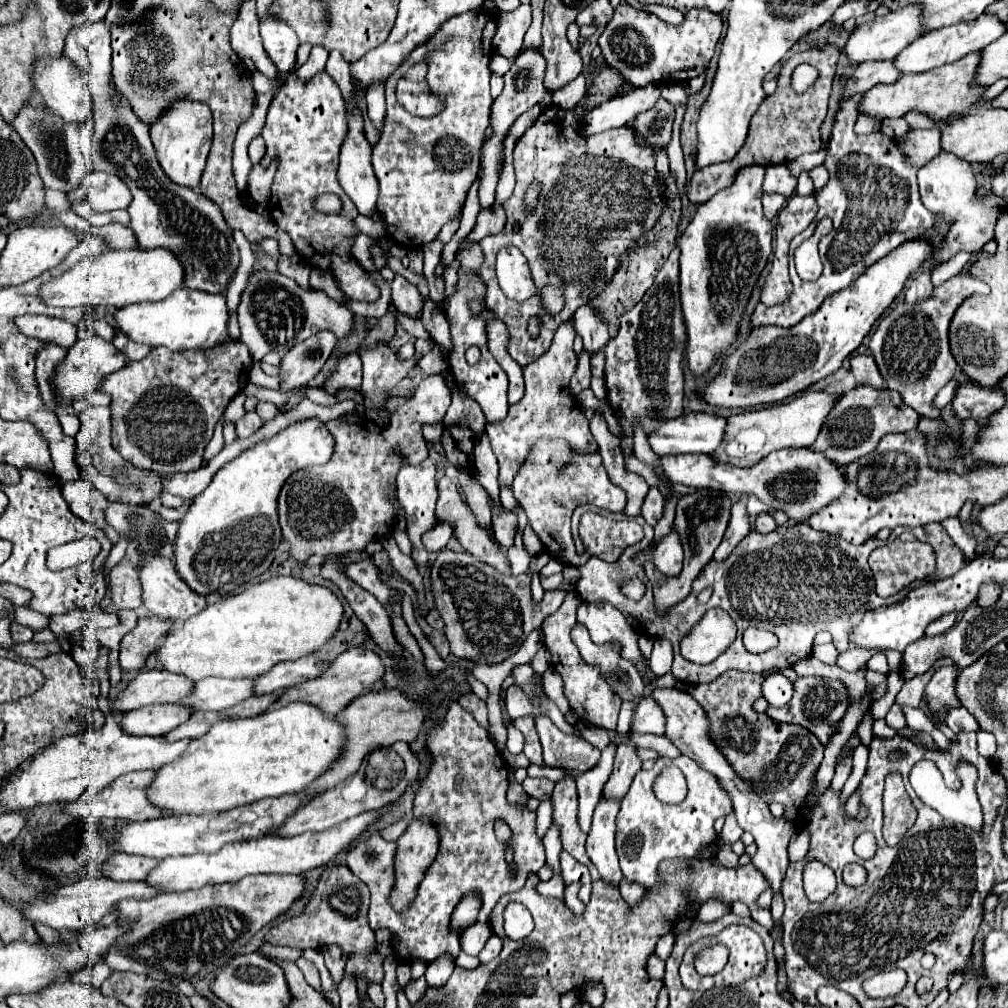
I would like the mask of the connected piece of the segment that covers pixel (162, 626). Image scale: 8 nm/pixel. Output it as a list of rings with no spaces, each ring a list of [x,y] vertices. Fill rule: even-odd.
[[[141,615],[135,629],[131,629],[121,639],[121,669],[137,671],[143,667],[145,659],[151,655],[151,649],[163,639],[163,635],[173,627],[175,619],[163,619],[157,615]]]

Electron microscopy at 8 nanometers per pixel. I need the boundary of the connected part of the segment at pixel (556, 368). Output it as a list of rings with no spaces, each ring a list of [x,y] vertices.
[[[561,323],[555,331],[553,343],[547,353],[543,353],[537,361],[527,365],[523,369],[525,377],[525,397],[523,401],[509,407],[509,413],[503,421],[487,423],[487,435],[491,439],[493,453],[499,459],[499,483],[507,483],[511,487],[511,477],[519,471],[519,465],[523,463],[523,457],[527,457],[527,449],[539,439],[539,437],[563,437],[567,443],[575,449],[575,453],[595,453],[597,441],[593,439],[589,431],[589,421],[585,419],[581,407],[573,399],[569,391],[569,379],[575,371],[577,357],[573,351],[573,339],[575,329],[573,325]]]

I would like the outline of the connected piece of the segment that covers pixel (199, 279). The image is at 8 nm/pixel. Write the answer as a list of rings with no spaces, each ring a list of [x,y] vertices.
[[[103,21],[85,23],[85,25],[73,27],[69,31],[69,35],[65,39],[65,49],[63,49],[63,55],[69,57],[71,61],[75,61],[75,65],[79,65],[79,69],[87,75],[89,91],[95,101],[91,169],[117,173],[129,185],[129,189],[133,193],[133,203],[129,205],[127,211],[131,215],[131,231],[135,233],[139,249],[163,247],[163,249],[171,251],[185,269],[183,287],[199,289],[205,293],[225,293],[231,277],[235,275],[235,271],[239,267],[239,249],[233,241],[233,231],[227,227],[227,223],[223,221],[223,215],[219,213],[219,209],[215,209],[213,201],[207,201],[207,197],[203,197],[197,191],[183,189],[183,187],[175,185],[173,181],[167,181],[167,175],[159,169],[159,161],[155,157],[155,149],[153,149],[153,143],[149,137],[149,125],[141,123],[133,115],[131,107],[123,99],[115,97],[115,87],[111,85],[111,71],[109,71],[111,69],[111,39],[109,37],[111,37],[109,27]]]

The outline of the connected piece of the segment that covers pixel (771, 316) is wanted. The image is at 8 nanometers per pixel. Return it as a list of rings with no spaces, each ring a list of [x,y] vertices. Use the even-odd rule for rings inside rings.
[[[849,97],[847,101],[839,103],[837,115],[835,115],[835,125],[833,125],[833,135],[831,141],[827,145],[827,159],[825,159],[825,167],[831,175],[827,187],[817,195],[817,203],[819,203],[819,213],[815,217],[815,221],[797,237],[793,237],[791,241],[791,259],[789,259],[789,277],[793,283],[793,293],[791,297],[775,307],[765,307],[763,303],[759,303],[751,315],[751,325],[759,327],[759,325],[777,325],[777,327],[793,327],[797,325],[805,315],[815,313],[819,309],[819,305],[833,293],[849,287],[859,275],[863,275],[869,265],[873,265],[875,261],[879,261],[883,255],[891,253],[893,249],[897,249],[901,243],[905,243],[907,239],[917,239],[921,237],[925,231],[929,231],[935,223],[935,215],[931,211],[925,209],[925,205],[921,203],[919,197],[919,187],[917,187],[917,169],[911,169],[905,161],[903,155],[899,153],[899,147],[895,141],[887,139],[883,133],[869,133],[869,135],[857,135],[853,131],[855,125],[855,105],[859,103],[859,97]],[[829,217],[833,221],[833,231],[827,233],[821,241],[819,241],[819,255],[823,261],[823,273],[819,279],[815,281],[801,281],[801,277],[795,271],[795,263],[793,263],[793,251],[799,247],[799,243],[803,243],[805,239],[809,239],[815,233],[817,223]]]

